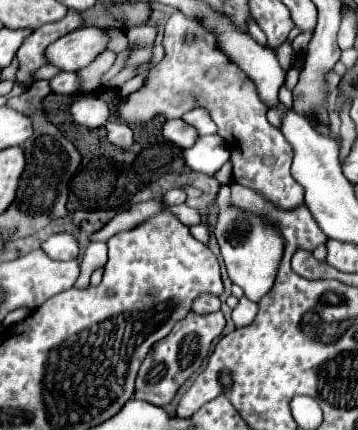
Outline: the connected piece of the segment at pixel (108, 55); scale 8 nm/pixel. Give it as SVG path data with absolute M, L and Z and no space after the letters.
M106 51L94 63L80 69L78 75L82 79L82 93L90 93L90 91L98 89L100 87L100 77L114 65L114 61L116 61L116 53Z

